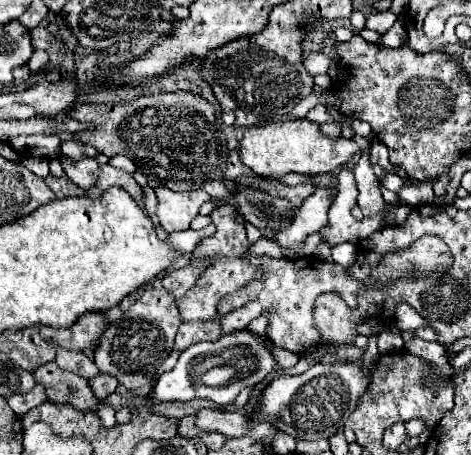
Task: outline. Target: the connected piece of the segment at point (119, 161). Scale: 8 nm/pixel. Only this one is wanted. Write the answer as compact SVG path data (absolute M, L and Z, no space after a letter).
M125 154L111 158L109 164L113 164L113 166L119 168L119 170L125 170L125 172L129 172L129 174L133 174L133 172L137 170L137 166L135 166L135 164L129 160L129 156L125 156Z

